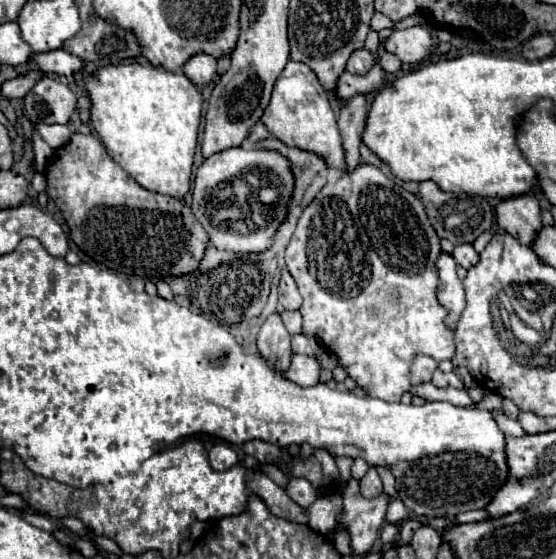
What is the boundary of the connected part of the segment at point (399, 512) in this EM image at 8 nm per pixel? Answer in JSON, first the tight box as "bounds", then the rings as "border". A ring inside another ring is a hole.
{"bounds":[385,499,409,523],"border":[[[395,499],[395,501],[389,503],[387,513],[385,513],[387,523],[397,523],[397,521],[403,521],[407,517],[409,517],[409,509],[401,503],[401,499]]]}

